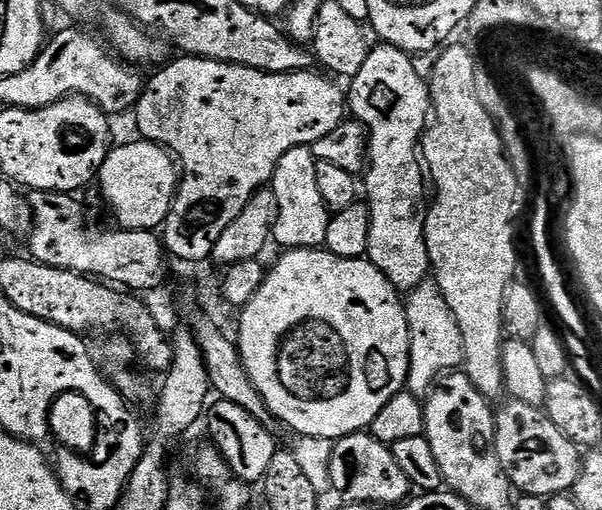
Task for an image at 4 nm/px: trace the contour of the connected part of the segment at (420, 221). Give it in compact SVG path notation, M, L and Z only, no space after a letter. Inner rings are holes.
M380 44L376 47L369 49L366 56L366 64L362 64L362 72L358 72L356 78L351 79L349 89L346 94L346 102L350 107L350 114L355 121L359 122L364 127L368 135L368 161L366 163L366 169L362 174L362 190L368 193L366 197L366 205L370 216L370 240L368 241L367 259L378 268L378 272L382 272L382 276L386 276L386 280L390 280L390 284L397 292L407 292L413 290L415 286L420 286L430 274L430 267L428 264L428 249L426 248L426 240L424 239L424 215L426 213L426 174L422 169L421 159L418 157L418 147L421 145L424 131L430 122L430 111L432 109L432 100L428 96L428 84L425 75L420 75L416 71L416 66L411 57L405 54L404 51L398 49L397 46L390 46L387 44Z

